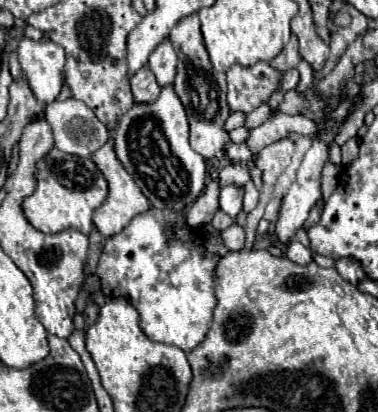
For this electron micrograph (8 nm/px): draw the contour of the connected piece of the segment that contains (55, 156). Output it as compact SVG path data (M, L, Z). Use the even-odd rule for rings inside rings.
M56 148L50 150L36 164L36 190L24 198L22 210L28 222L46 234L56 234L66 228L76 228L84 234L90 234L94 228L92 212L104 202L108 196L108 184L102 172L90 158L76 158L72 154L64 154Z

